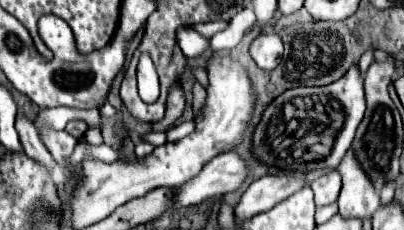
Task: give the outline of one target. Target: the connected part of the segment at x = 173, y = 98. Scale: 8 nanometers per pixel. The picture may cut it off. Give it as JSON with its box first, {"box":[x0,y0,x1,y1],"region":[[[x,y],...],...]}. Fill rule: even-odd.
{"box":[151,84,185,132],"region":[[[173,84],[171,92],[169,92],[169,98],[167,98],[167,116],[163,116],[163,120],[151,124],[151,130],[153,132],[167,132],[181,118],[183,110],[185,110],[183,88],[179,84]]]}

